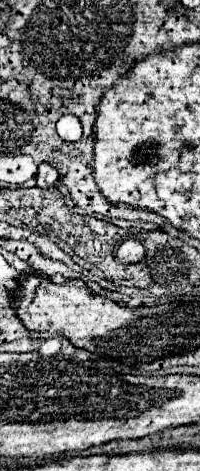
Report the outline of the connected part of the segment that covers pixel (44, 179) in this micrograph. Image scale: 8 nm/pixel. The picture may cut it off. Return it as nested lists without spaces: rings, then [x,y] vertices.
[[[42,162],[40,166],[38,166],[38,176],[36,176],[36,186],[38,188],[52,188],[56,182],[58,182],[58,170],[56,168],[52,168],[50,164],[46,164],[46,162]]]

